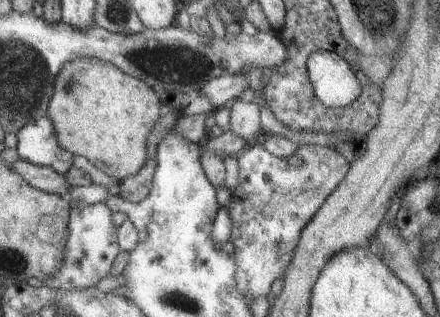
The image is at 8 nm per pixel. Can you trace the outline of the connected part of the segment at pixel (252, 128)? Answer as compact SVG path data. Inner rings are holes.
M236 100L229 104L230 130L244 137L249 144L259 141L264 133L260 127L260 107L257 102Z

